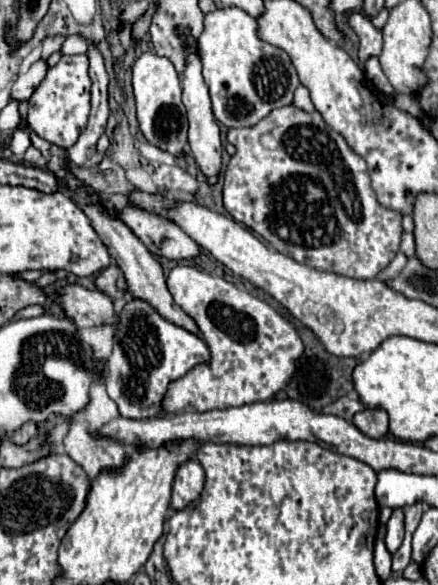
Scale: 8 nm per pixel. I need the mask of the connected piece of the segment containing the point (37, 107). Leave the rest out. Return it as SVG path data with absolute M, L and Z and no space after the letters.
M62 55L62 59L48 69L44 81L36 87L30 97L28 125L34 133L48 143L68 149L74 145L88 123L90 113L90 77L88 77L88 57L86 55Z

